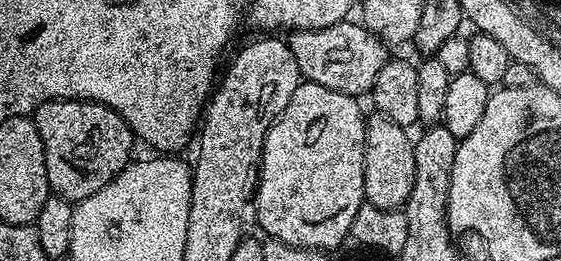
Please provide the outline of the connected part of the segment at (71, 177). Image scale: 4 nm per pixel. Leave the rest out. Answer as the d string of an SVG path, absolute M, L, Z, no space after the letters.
M54 99L38 107L31 118L43 141L49 186L67 200L80 201L99 193L131 161L134 134L121 116L102 103Z

